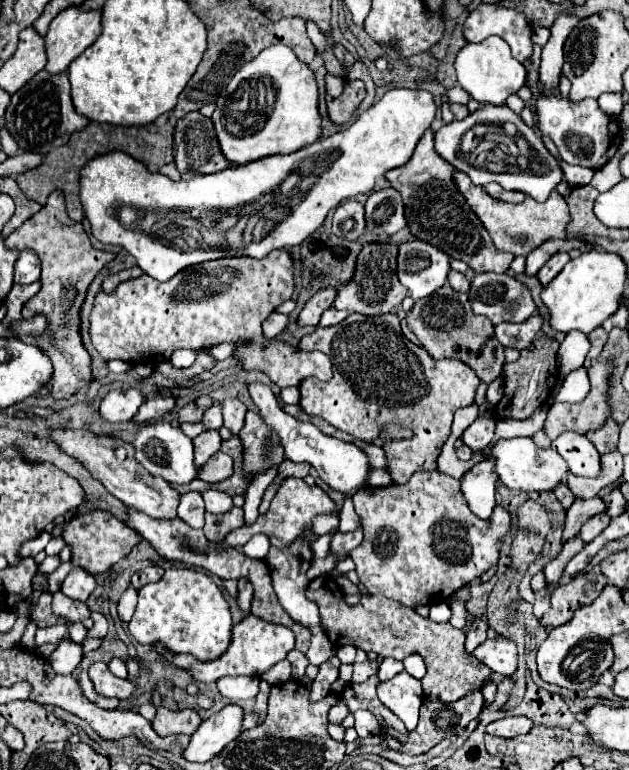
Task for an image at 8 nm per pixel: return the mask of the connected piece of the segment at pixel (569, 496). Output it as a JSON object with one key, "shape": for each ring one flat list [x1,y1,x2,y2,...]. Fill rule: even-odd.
{"shape":[[561,483,561,485,557,485,557,487,555,487,555,495,557,495,557,499,561,501,561,505,563,505,565,509,569,509,569,507,571,507,571,503,575,501,573,493,569,491,569,487,567,487,565,483]]}

